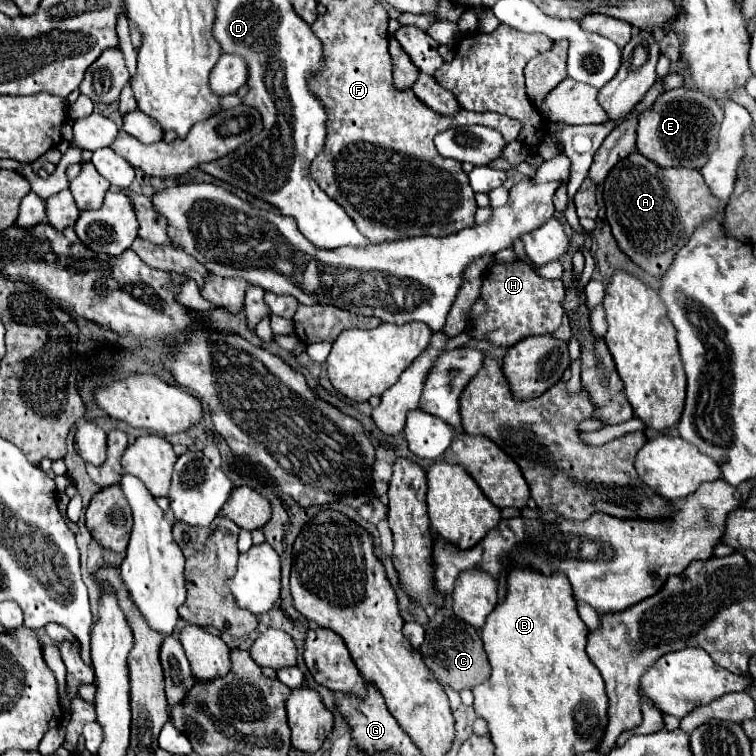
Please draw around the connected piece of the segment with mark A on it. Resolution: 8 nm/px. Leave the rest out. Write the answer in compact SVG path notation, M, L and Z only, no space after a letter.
M639 152L613 166L603 184L603 200L619 248L657 278L669 270L691 234L723 208L723 202L711 194L699 170L661 168Z

